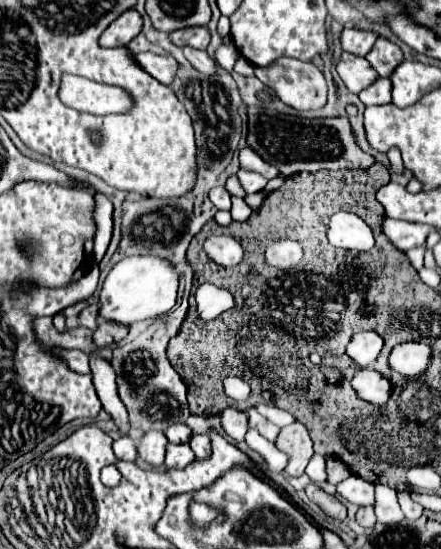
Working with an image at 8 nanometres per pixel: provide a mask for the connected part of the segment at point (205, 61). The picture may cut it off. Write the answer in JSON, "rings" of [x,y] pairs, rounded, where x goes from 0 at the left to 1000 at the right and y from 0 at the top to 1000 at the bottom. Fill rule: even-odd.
{"rings":[[[415,87],[415,98],[451,131],[492,135],[492,117],[483,113],[483,106],[469,95],[451,95],[451,91],[438,91],[438,87]]]}

